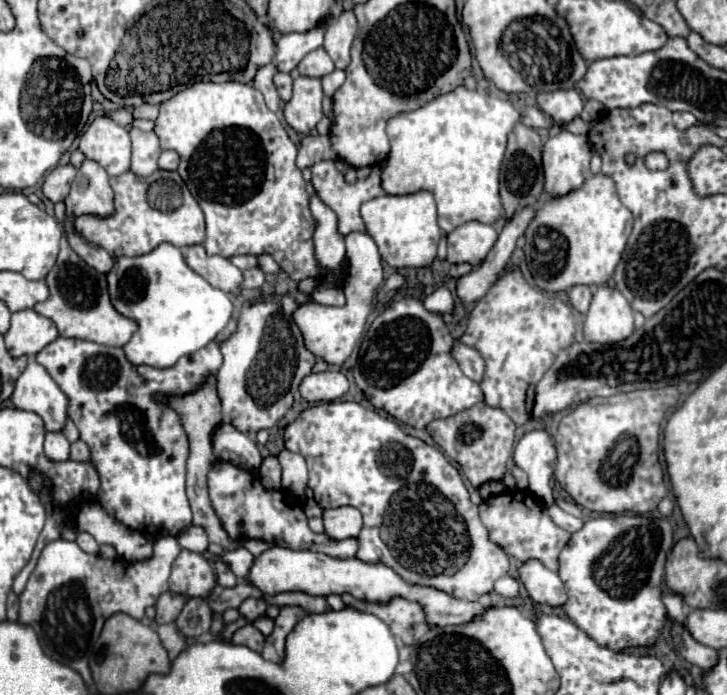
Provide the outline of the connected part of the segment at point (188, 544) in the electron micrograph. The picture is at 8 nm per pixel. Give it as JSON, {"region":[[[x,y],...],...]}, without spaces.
{"region":[[[189,526],[189,528],[185,528],[177,536],[177,540],[179,540],[181,548],[187,548],[191,552],[205,552],[207,544],[209,544],[207,534],[205,534],[205,530],[201,526]]]}

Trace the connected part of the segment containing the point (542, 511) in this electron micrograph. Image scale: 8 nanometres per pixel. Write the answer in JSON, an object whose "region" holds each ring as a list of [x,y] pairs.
{"region":[[[509,490],[503,494],[491,496],[489,500],[483,500],[479,504],[479,516],[485,528],[489,530],[489,538],[501,544],[501,548],[505,548],[509,556],[513,556],[523,564],[529,560],[539,560],[549,570],[553,572],[559,570],[559,552],[569,542],[571,534],[559,528],[551,520],[547,508],[543,504],[539,506],[537,500],[533,500],[533,496],[521,490]]]}

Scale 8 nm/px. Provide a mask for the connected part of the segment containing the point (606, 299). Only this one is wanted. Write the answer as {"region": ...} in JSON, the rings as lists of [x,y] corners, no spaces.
{"region":[[[609,286],[595,288],[583,322],[585,340],[599,344],[621,342],[633,332],[633,328],[633,310],[621,292]]]}

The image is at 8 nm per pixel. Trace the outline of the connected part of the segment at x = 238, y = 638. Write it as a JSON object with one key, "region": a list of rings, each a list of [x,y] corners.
{"region":[[[245,624],[243,628],[239,628],[233,638],[231,638],[233,644],[243,644],[255,652],[261,652],[263,650],[263,644],[265,644],[265,636],[261,636],[261,632],[253,626],[253,624]]]}

